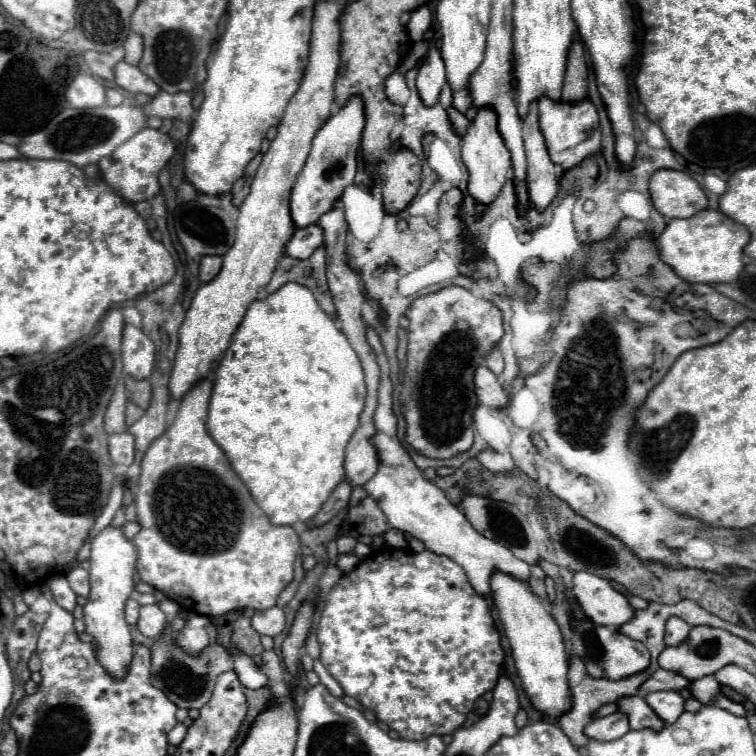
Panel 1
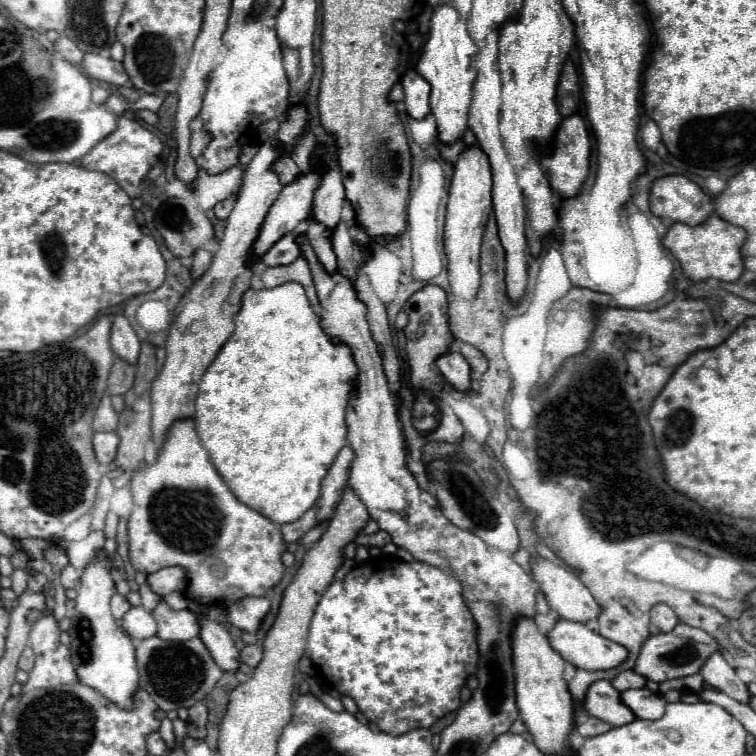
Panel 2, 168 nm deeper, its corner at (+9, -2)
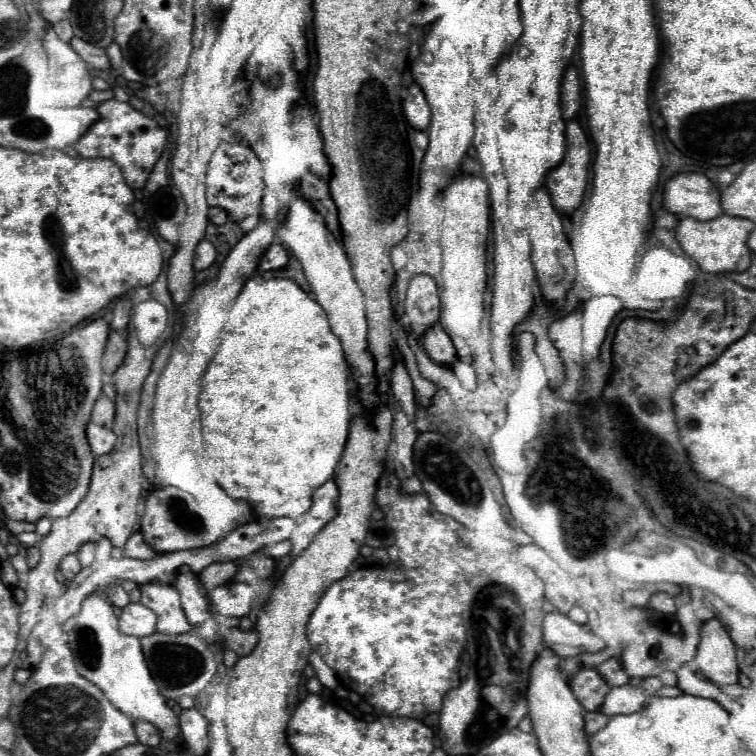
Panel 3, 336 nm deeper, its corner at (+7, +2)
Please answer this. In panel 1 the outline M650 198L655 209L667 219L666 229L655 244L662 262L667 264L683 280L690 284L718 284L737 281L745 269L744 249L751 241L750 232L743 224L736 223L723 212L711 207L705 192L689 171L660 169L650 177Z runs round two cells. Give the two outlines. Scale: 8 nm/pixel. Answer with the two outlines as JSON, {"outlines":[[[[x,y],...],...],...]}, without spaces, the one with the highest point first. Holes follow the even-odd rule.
{"outlines":[[[[660,169],[650,177],[649,183],[653,206],[666,219],[689,218],[711,207],[689,171]]],[[[709,207],[689,218],[667,219],[666,229],[663,230],[655,244],[662,262],[667,264],[683,280],[690,284],[718,284],[737,281],[742,270],[745,269],[744,249],[751,241],[750,232],[743,224],[736,223],[723,212]]]]}

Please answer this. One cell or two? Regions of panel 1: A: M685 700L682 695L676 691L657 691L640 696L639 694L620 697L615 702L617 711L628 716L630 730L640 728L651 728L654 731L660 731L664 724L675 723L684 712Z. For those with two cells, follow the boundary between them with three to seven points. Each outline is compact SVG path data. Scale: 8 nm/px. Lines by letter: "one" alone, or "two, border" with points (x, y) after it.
A: two, border (644, 695), (647, 705), (665, 723)

